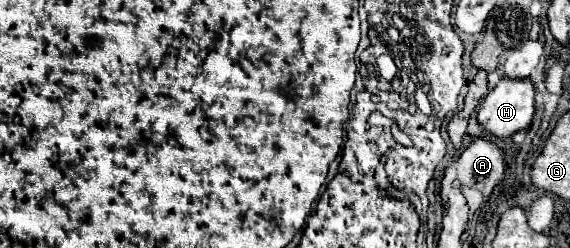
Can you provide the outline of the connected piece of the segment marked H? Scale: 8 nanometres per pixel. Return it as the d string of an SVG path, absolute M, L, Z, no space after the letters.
M503 78L499 82L499 86L495 90L491 90L487 94L487 98L483 100L477 120L479 124L499 142L505 142L507 138L511 138L513 134L517 134L519 130L527 130L533 122L533 114L535 114L535 88L531 84L531 80L509 80Z

